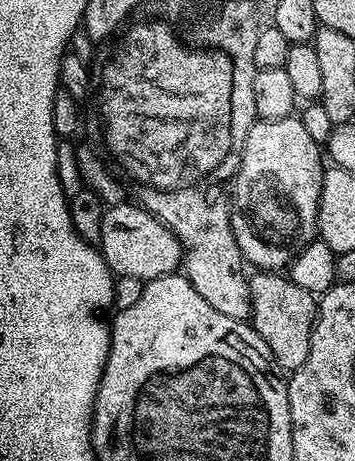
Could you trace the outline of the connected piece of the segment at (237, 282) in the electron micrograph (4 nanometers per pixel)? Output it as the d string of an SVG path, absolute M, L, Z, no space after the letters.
M219 196L210 202L139 202L141 209L154 214L162 224L181 242L183 255L183 273L189 283L223 316L231 316L231 320L246 321L252 315L251 292L247 263L239 252L239 244L235 244L235 236L231 228L229 208L230 199Z

